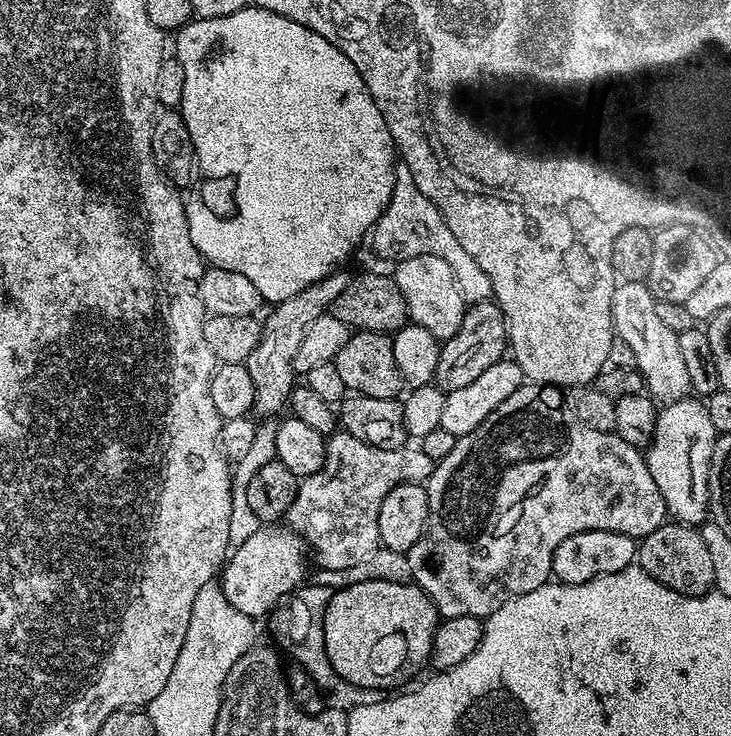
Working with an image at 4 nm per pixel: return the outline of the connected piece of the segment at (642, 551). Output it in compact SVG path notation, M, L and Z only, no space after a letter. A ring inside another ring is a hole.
M666 522L658 526L638 544L638 566L650 578L662 582L670 590L683 596L705 596L714 588L714 565L710 550L702 538L700 528L691 524Z

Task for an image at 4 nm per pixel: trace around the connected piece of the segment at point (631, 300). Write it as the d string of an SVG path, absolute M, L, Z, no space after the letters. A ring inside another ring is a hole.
M617 283L612 299L612 326L618 339L634 353L634 367L642 374L647 395L660 402L671 402L685 399L692 392L690 373L678 347L678 334L660 321L658 302L647 283Z

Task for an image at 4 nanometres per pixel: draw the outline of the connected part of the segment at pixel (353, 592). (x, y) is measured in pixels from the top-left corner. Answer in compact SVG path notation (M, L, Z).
M367 580L333 591L324 615L324 653L334 670L364 685L367 690L404 684L423 664L429 663L436 633L438 613L418 585L385 580Z

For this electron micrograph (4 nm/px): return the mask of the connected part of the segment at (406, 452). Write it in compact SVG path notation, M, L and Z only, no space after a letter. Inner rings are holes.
M337 430L327 437L322 470L297 483L296 497L286 517L287 527L304 541L311 555L316 555L321 569L358 566L358 562L381 547L378 510L382 510L382 498L399 484L427 481L433 467L434 461L426 458L418 446L379 448Z

